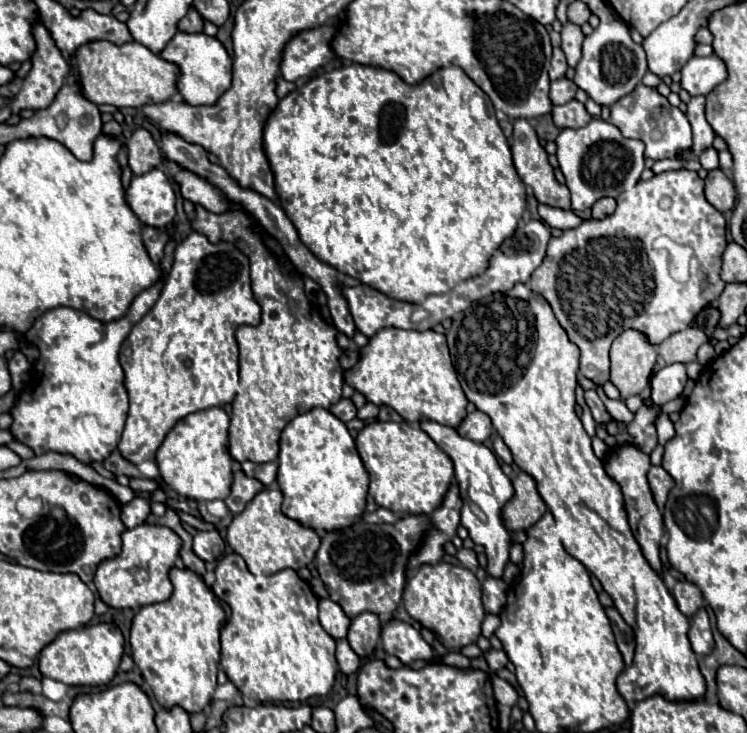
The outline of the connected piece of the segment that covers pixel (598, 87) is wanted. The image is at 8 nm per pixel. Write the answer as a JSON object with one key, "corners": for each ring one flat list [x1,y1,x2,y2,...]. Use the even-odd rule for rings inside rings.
{"corners":[[612,10,604,12,604,18,600,18,600,26,584,38,582,44,582,60,576,66,574,84,582,88,596,104,600,106,612,106,622,96,630,94,636,84,646,74,646,54,640,44,634,44,630,38,630,30,626,22]]}

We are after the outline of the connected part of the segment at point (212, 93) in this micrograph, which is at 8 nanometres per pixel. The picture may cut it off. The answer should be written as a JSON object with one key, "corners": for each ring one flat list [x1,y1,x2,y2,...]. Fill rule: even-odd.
{"corners":[[178,32,160,52,160,58,178,66,176,88,182,100,190,106,214,106,218,98,232,86,232,58,216,38,210,38,202,32]]}

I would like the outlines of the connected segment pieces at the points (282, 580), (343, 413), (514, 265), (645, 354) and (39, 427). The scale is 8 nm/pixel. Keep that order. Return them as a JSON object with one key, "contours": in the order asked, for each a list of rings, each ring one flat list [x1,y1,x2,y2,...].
{"contours":[[[228,554,218,562,216,568,216,582,212,586,214,594,224,600,232,614,222,628,220,642,222,642,222,668,230,682,248,698,266,702,304,702,310,696,324,696,330,692,338,662,336,662,336,640,324,632,318,622,318,598,314,596,308,582,300,580,294,570,280,570,272,576,256,578,248,568,242,556]],[[342,398,342,400,338,400,338,404,330,406,330,412,334,416,338,416,342,422,350,422,356,416,358,410,356,410,356,406,354,406,354,402,350,398]],[[530,220,526,224,522,224,510,238,506,238,502,242,502,246,490,256,488,260,488,268,474,278,468,278,464,282,464,286,458,286,464,294,468,294,468,306,474,300,480,300,484,296,490,296,494,292,508,292,510,288,514,288,514,284,518,282,528,282,532,272,542,264,544,256,546,256,546,246,550,240,550,230,544,222,540,220]],[[628,328,612,342,610,380,618,386,622,400,640,394,648,386,648,378,658,358,660,354,654,344,640,330]],[[170,238,160,262,160,280,134,298,126,316,112,322,100,322,82,310,54,308,34,322,26,332,26,338,40,348,40,360,36,364,36,370,40,372,36,372,10,412,14,418,10,432,16,442,32,448,36,456,46,452,72,454,88,466,92,466,92,462,104,462,118,448,128,412,128,390,124,386,118,352,130,334,130,328,158,300,174,262,174,248,176,240]]]}

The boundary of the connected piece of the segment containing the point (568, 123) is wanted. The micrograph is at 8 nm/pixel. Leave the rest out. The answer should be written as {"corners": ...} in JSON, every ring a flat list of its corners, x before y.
{"corners":[[570,100,568,104,554,106,552,108,552,120,556,128,582,128,582,124,588,124,592,116,586,112,584,104,578,100]]}

